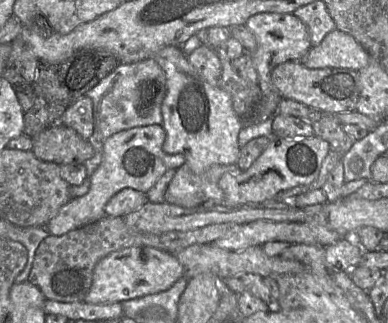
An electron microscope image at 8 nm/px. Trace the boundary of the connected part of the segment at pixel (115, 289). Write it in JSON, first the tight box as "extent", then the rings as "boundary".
{"extent":[82,247,185,304],"boundary":[[[129,247],[114,251],[98,261],[92,285],[82,302],[93,304],[121,303],[169,289],[185,275],[175,254],[154,247]]]}

